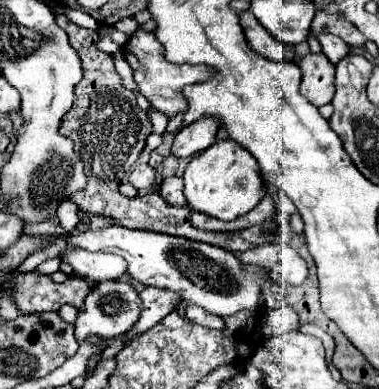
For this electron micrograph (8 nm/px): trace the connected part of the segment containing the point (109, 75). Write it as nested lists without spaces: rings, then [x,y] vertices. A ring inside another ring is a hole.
[[[58,16],[56,22],[66,30],[72,48],[78,52],[82,62],[82,80],[74,88],[74,94],[76,94],[74,106],[66,114],[60,126],[60,134],[74,140],[76,152],[80,154],[84,162],[84,172],[88,176],[88,190],[82,190],[80,194],[76,194],[72,202],[76,202],[78,208],[90,216],[98,214],[98,216],[110,218],[112,222],[116,222],[116,226],[124,226],[132,230],[152,230],[152,232],[162,232],[170,236],[182,236],[188,240],[200,240],[206,244],[226,248],[234,254],[246,252],[266,242],[276,242],[276,222],[272,220],[266,220],[258,226],[250,226],[238,232],[206,232],[206,230],[194,228],[188,222],[190,212],[186,206],[176,208],[164,202],[157,191],[152,191],[143,197],[122,196],[118,190],[120,178],[124,176],[128,168],[132,168],[138,154],[142,152],[146,138],[152,132],[150,118],[144,110],[138,108],[136,94],[122,86],[122,78],[114,70],[112,56],[96,48],[98,32],[80,28],[78,24],[70,22],[66,16]]]

